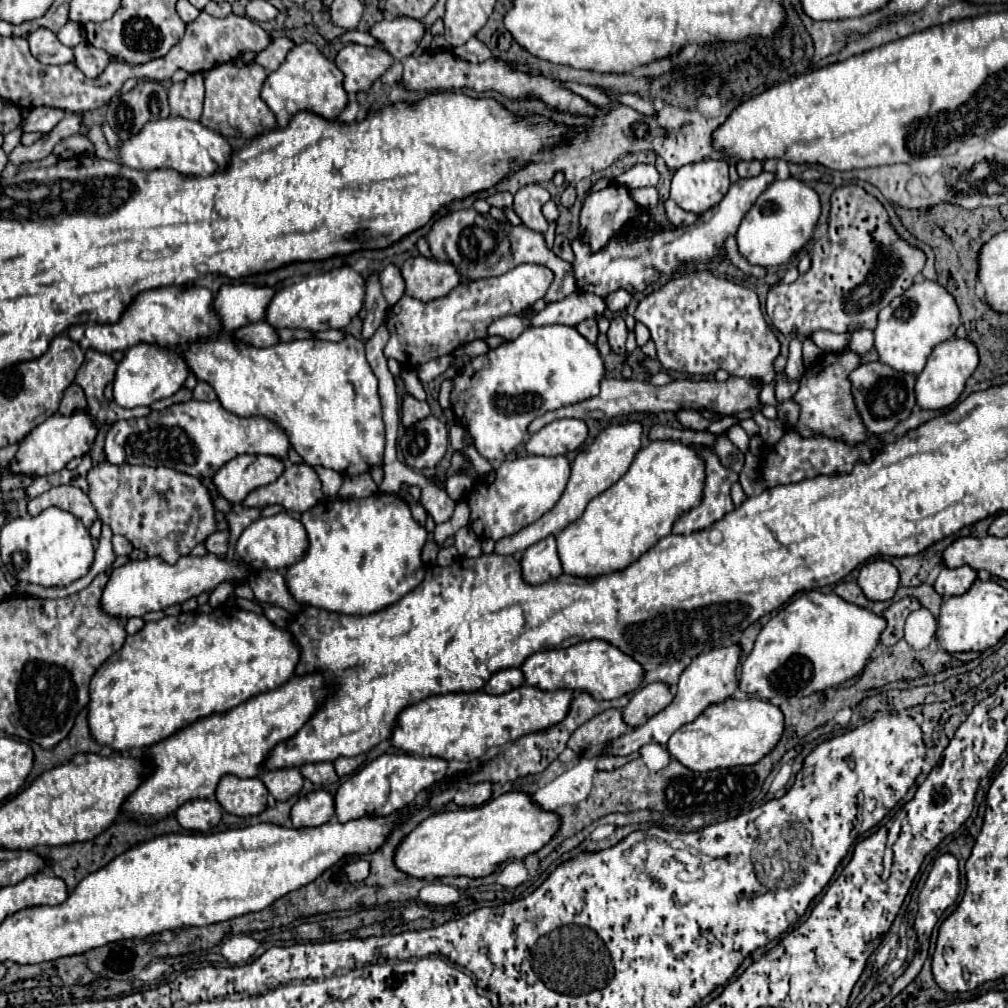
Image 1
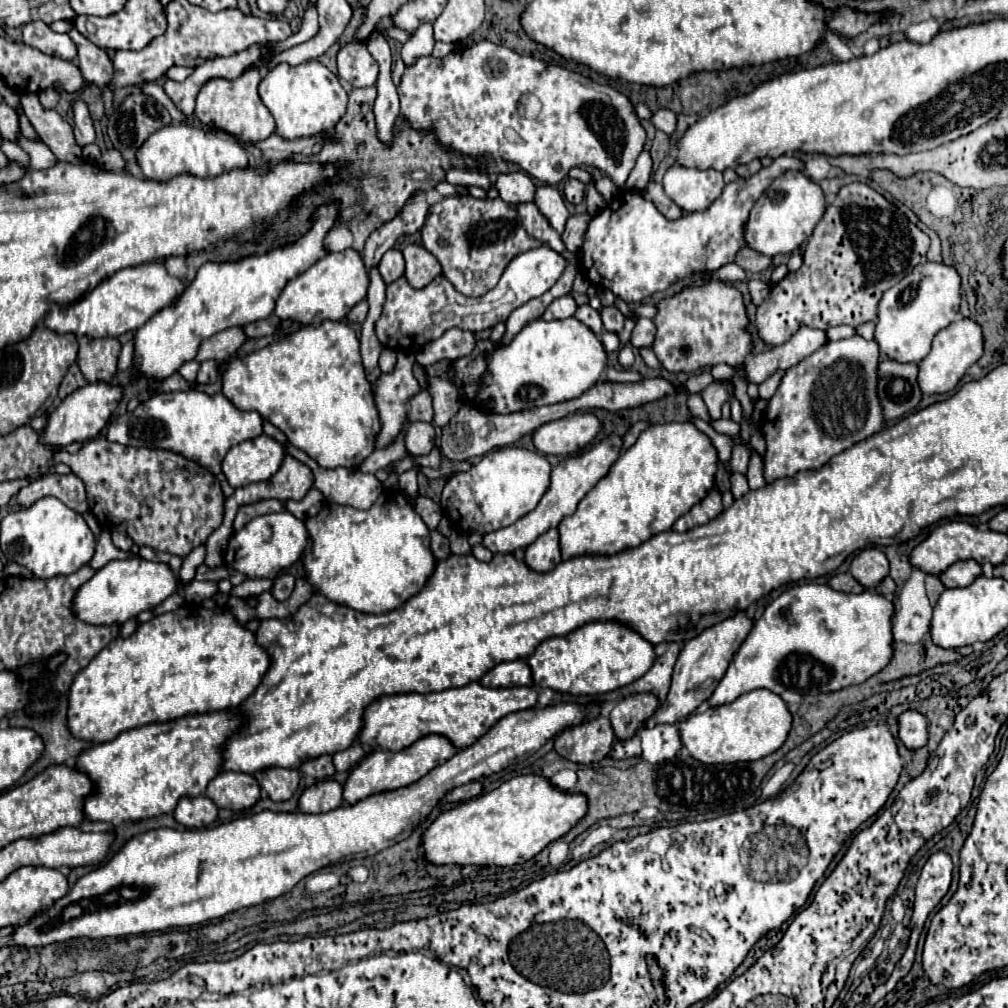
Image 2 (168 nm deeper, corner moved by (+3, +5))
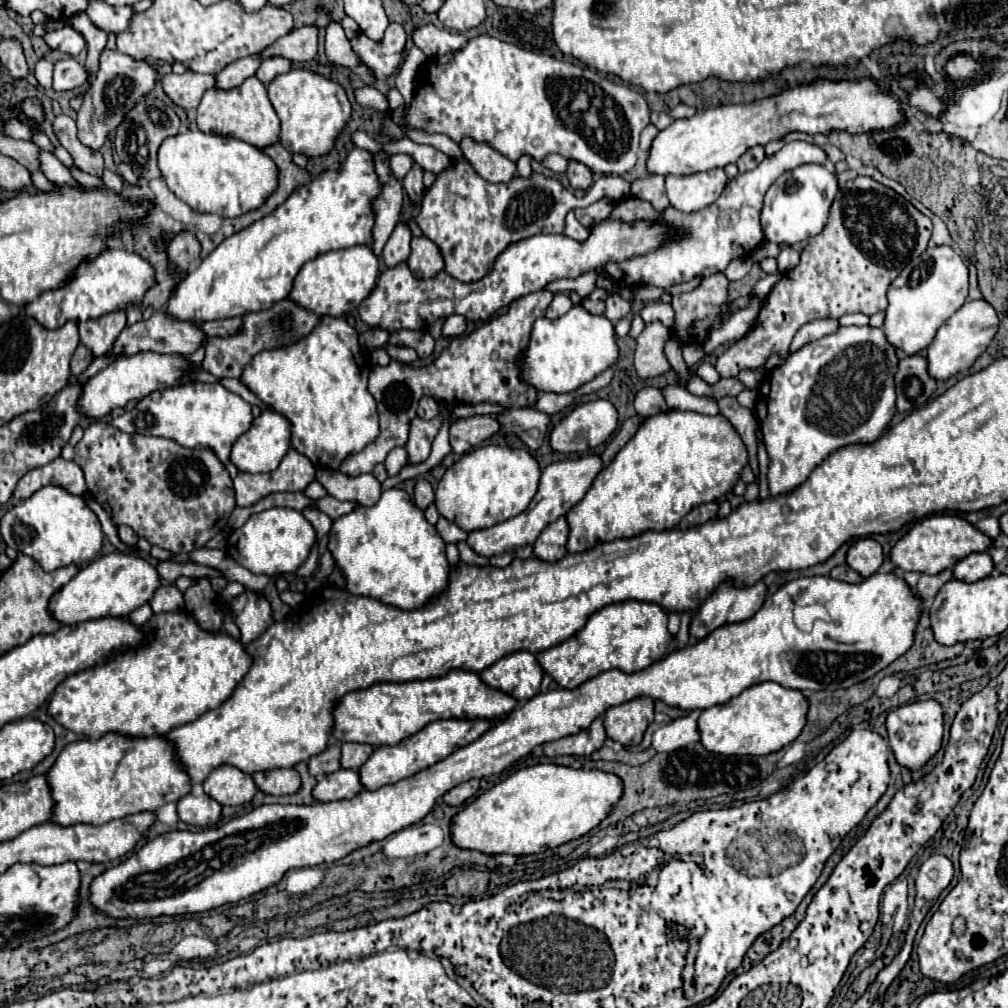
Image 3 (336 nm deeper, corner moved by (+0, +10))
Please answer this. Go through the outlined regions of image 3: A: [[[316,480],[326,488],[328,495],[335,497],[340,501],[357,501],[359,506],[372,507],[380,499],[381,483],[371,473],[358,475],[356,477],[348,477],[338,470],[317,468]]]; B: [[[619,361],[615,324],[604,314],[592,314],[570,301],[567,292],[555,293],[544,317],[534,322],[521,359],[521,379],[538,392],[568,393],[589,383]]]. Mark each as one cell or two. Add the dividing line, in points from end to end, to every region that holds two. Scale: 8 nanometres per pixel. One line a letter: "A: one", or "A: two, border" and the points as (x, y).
A: one
B: two, border (573, 306), (555, 318), (550, 319), (545, 316)

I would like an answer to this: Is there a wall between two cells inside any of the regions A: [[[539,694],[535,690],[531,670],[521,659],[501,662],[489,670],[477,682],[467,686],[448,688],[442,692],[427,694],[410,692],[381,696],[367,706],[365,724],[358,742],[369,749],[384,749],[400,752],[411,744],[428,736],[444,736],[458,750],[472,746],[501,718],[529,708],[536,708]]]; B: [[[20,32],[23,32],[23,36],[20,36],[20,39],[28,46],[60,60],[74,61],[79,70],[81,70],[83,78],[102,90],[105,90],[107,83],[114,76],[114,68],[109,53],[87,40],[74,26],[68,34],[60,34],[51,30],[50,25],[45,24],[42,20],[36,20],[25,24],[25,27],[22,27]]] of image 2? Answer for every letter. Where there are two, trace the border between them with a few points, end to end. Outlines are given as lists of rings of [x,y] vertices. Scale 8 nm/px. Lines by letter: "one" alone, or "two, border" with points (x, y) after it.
A: two, border (477, 681), (489, 687), (534, 686)
B: two, border (68, 34), (76, 48), (77, 55), (75, 61)

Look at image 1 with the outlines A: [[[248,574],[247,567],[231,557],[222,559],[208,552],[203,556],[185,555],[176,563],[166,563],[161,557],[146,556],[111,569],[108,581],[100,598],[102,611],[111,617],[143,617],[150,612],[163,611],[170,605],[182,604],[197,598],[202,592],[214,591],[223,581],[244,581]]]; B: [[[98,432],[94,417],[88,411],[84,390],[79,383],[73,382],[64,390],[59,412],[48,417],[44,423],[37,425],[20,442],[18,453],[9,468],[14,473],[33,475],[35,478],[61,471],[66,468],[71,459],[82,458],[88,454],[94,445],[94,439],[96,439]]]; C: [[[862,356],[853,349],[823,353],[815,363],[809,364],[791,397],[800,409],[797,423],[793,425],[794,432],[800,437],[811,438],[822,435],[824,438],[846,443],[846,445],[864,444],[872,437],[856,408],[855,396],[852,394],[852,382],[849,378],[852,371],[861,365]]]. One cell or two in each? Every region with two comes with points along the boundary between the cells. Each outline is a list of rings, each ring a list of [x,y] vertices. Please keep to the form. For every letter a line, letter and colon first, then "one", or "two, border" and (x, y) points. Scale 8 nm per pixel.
A: one
B: two, border (86, 408), (78, 408), (69, 414), (58, 412)
C: one

